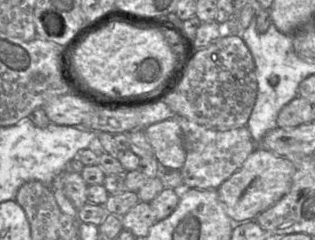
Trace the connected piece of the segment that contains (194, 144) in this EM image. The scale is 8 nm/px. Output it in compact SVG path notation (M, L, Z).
M176 115L172 119L176 120L181 127L186 151L186 160L181 168L184 188L217 190L224 181L241 168L257 147L247 126L228 131L217 131L182 116Z

